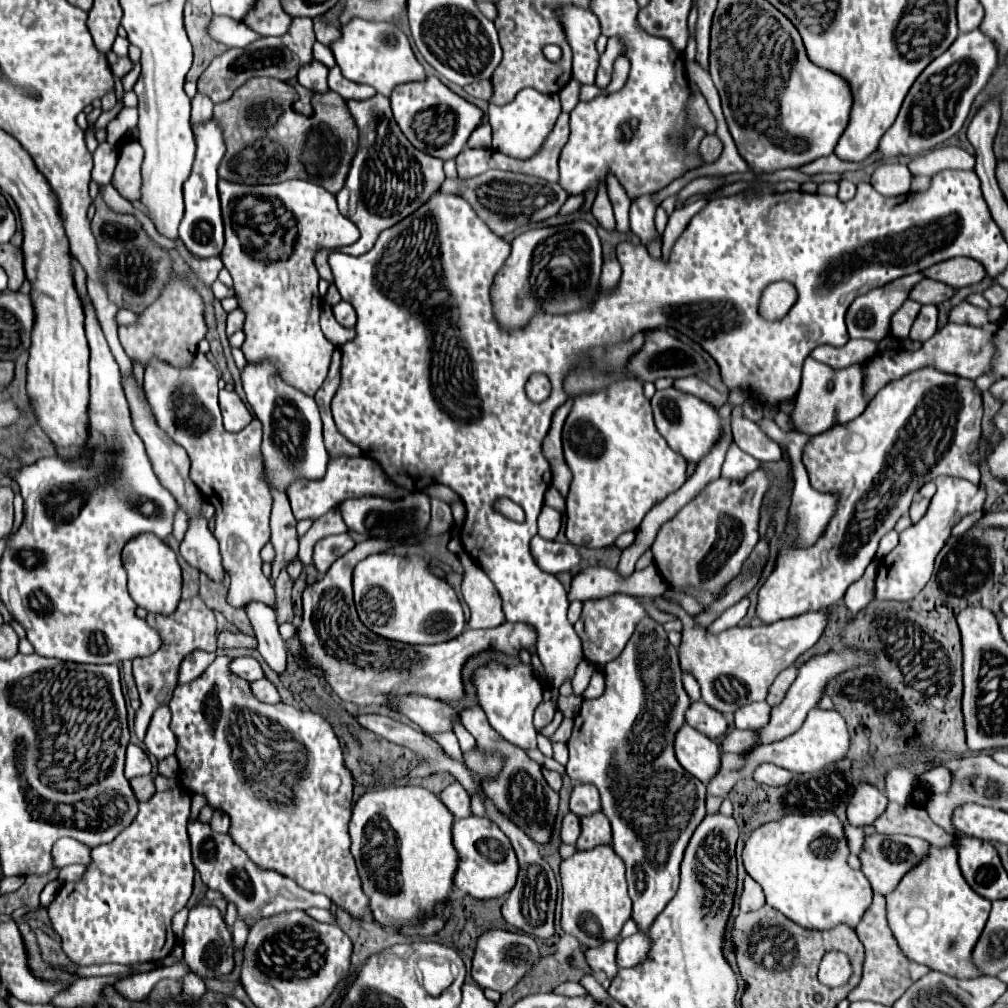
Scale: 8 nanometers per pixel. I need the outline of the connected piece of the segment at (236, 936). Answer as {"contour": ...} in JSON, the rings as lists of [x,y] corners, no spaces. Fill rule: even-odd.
{"contour":[[[236,920],[234,928],[232,928],[232,944],[234,944],[234,950],[242,950],[244,944],[246,944],[246,938],[248,938],[248,926],[242,920]]]}

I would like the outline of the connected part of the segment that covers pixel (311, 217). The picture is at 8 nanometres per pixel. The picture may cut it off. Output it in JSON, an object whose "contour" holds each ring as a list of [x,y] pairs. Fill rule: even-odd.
{"contour":[[[220,180],[218,192],[222,200],[222,220],[226,236],[220,260],[234,278],[238,308],[246,314],[246,340],[242,344],[242,352],[250,364],[270,360],[274,368],[278,368],[278,376],[282,376],[286,384],[298,388],[308,396],[314,396],[328,374],[330,358],[334,352],[334,344],[324,338],[318,322],[322,300],[318,294],[318,270],[314,266],[314,256],[322,248],[332,250],[354,244],[360,238],[360,232],[346,216],[338,212],[334,194],[306,180],[286,180],[282,184],[270,186],[246,186]]]}

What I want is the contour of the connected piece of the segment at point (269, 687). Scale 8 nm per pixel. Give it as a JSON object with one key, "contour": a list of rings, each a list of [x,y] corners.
{"contour":[[[266,678],[252,682],[252,684],[250,684],[250,690],[254,692],[254,696],[256,696],[260,702],[266,702],[266,704],[278,704],[278,702],[280,702],[280,696],[278,696],[274,684],[268,682]]]}

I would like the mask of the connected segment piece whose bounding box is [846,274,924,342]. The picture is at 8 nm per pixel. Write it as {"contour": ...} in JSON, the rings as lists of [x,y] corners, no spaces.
{"contour":[[[922,274],[902,276],[882,288],[874,288],[874,292],[866,292],[858,296],[846,312],[850,338],[868,338],[874,342],[886,338],[886,332],[890,330],[892,314],[908,298],[912,286],[922,278],[924,278]]]}

